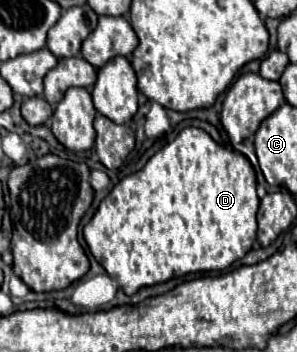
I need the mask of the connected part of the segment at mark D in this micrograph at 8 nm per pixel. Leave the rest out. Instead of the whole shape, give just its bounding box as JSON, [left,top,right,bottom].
[84,128,258,296]

